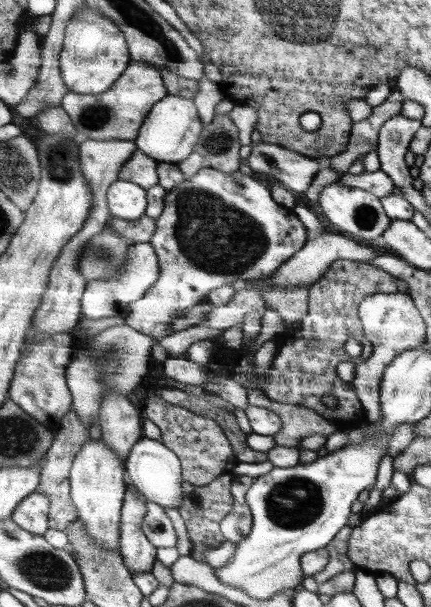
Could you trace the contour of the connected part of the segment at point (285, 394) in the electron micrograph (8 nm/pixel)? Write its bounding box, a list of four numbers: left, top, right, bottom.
[244,259,409,425]

